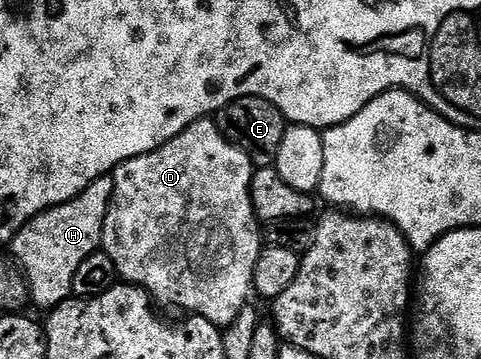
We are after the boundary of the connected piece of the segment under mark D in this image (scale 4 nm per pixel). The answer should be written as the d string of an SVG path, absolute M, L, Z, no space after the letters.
M212 118L195 120L190 127L182 130L182 134L170 138L170 142L166 142L158 150L154 150L150 154L142 154L138 158L130 158L118 165L115 172L111 173L114 194L110 202L110 210L106 214L102 245L103 252L110 254L110 258L114 262L117 277L125 284L135 284L138 288L145 288L149 296L155 298L159 303L161 300L164 304L185 308L185 313L206 318L206 322L216 325L221 330L229 328L234 322L234 318L238 318L240 311L249 303L248 295L254 292L256 263L262 251L262 224L252 205L253 171L252 159L238 145L230 143L221 134L215 119Z

